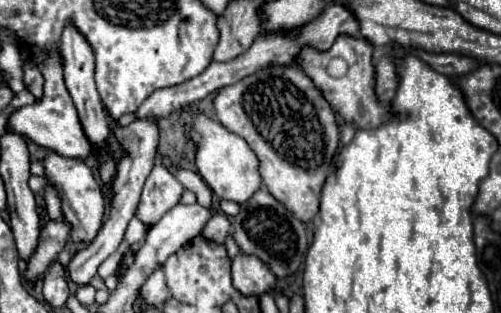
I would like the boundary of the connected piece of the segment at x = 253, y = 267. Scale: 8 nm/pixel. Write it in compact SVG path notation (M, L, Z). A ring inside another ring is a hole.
M239 251L233 259L233 285L243 295L263 295L271 285L275 285L275 275L257 257Z

